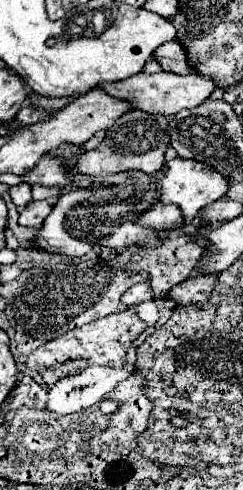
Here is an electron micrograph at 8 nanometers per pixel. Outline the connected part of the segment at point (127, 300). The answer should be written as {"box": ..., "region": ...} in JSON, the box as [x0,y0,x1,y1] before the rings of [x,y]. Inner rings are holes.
{"box":[121,284,153,308],"region":[[[135,284],[121,296],[121,302],[125,308],[133,308],[145,300],[151,300],[151,298],[153,298],[153,294],[151,294],[151,288],[147,284]]]}

